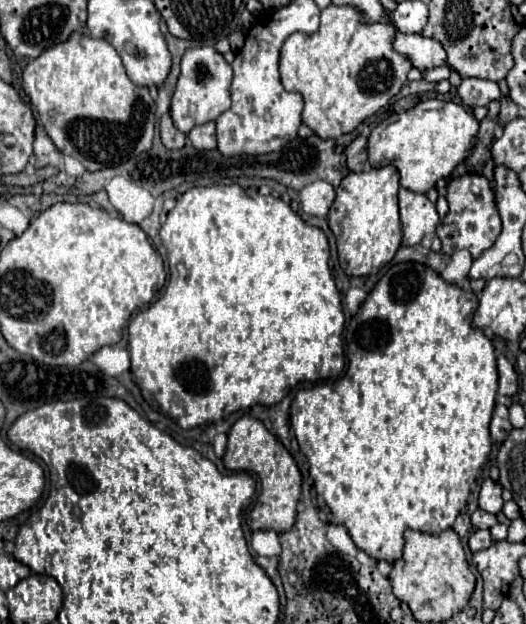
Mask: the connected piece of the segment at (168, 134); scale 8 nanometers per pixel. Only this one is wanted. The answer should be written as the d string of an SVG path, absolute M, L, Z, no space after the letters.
M168 114L162 116L162 122L160 122L160 140L168 150L180 150L186 142L186 136L180 130L176 130Z

